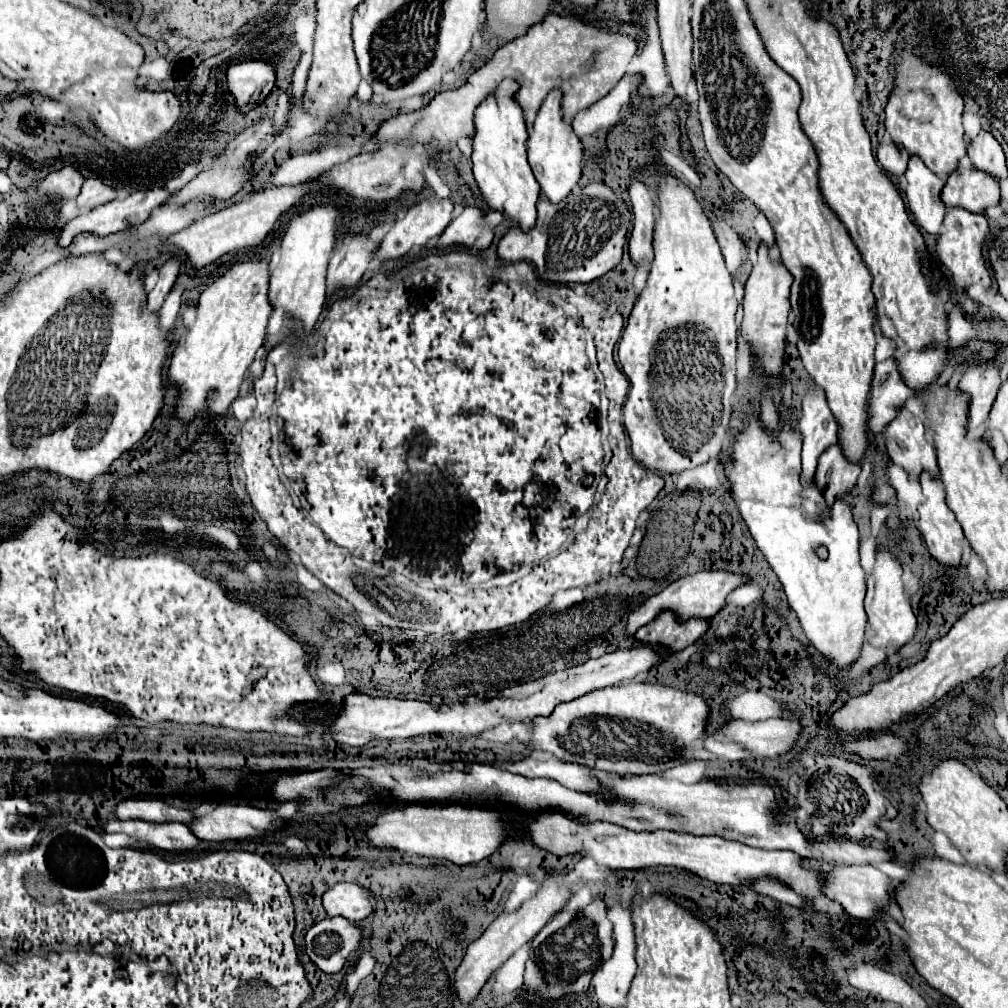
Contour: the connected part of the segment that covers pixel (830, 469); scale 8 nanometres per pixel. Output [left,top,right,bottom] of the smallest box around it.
[816,446,860,506]

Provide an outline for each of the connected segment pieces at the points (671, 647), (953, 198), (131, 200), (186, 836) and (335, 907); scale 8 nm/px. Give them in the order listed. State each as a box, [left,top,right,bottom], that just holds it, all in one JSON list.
[[634,612,708,652],[940,168,1000,214],[56,186,168,246],[104,820,202,852],[322,882,374,922]]

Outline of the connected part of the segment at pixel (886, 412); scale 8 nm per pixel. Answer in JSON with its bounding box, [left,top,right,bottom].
[870,358,918,434]

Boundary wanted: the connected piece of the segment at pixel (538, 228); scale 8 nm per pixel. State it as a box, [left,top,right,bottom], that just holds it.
[498,184,632,284]

